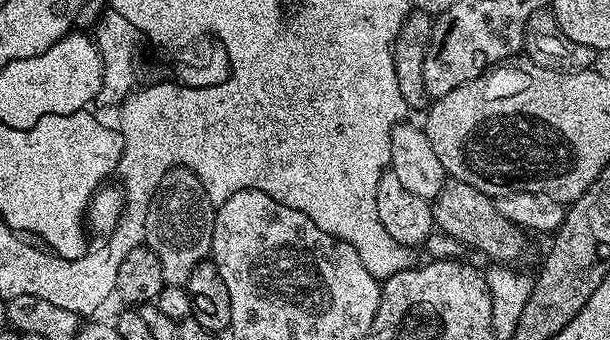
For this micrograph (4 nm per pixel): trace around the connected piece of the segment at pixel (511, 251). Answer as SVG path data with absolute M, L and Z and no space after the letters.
M447 179L438 189L438 195L432 201L434 227L456 238L459 245L475 248L483 252L490 262L514 262L514 259L526 248L523 229L508 222L496 210L493 199L480 190L468 186L468 182Z

